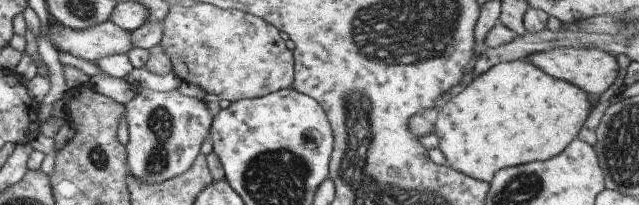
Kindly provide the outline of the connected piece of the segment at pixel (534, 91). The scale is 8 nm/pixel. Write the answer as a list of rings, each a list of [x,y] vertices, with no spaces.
[[[527,60],[501,62],[491,67],[491,69],[484,71],[481,75],[471,79],[465,87],[457,90],[456,93],[453,93],[453,95],[443,103],[443,105],[439,105],[439,107],[435,109],[437,113],[431,116],[433,120],[432,133],[439,138],[439,145],[437,148],[443,153],[447,160],[447,166],[453,168],[455,171],[475,178],[476,180],[489,183],[492,175],[498,169],[518,166],[534,161],[545,161],[555,157],[558,153],[561,153],[565,147],[567,147],[567,144],[576,137],[577,133],[579,133],[579,129],[583,127],[583,123],[585,123],[585,119],[587,119],[587,116],[592,109],[592,105],[594,105],[594,102],[592,102],[591,95],[569,82],[551,77]]]

